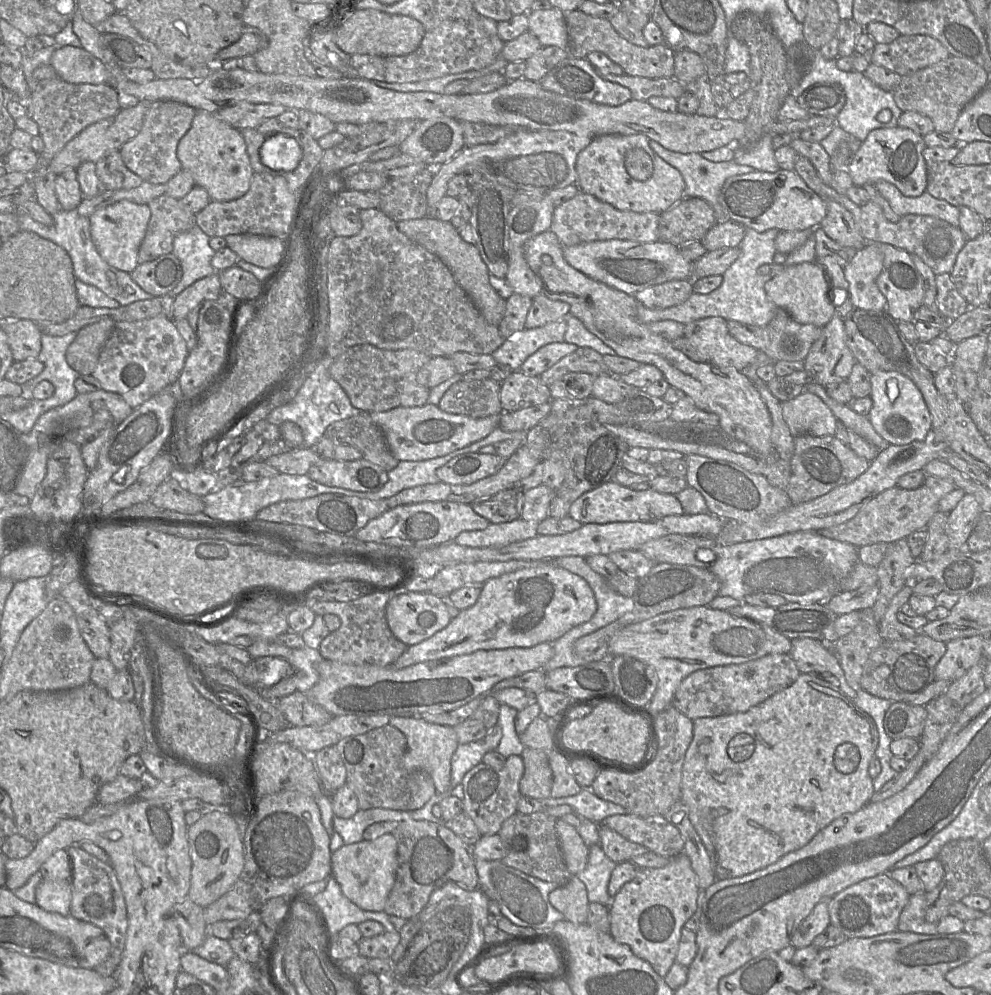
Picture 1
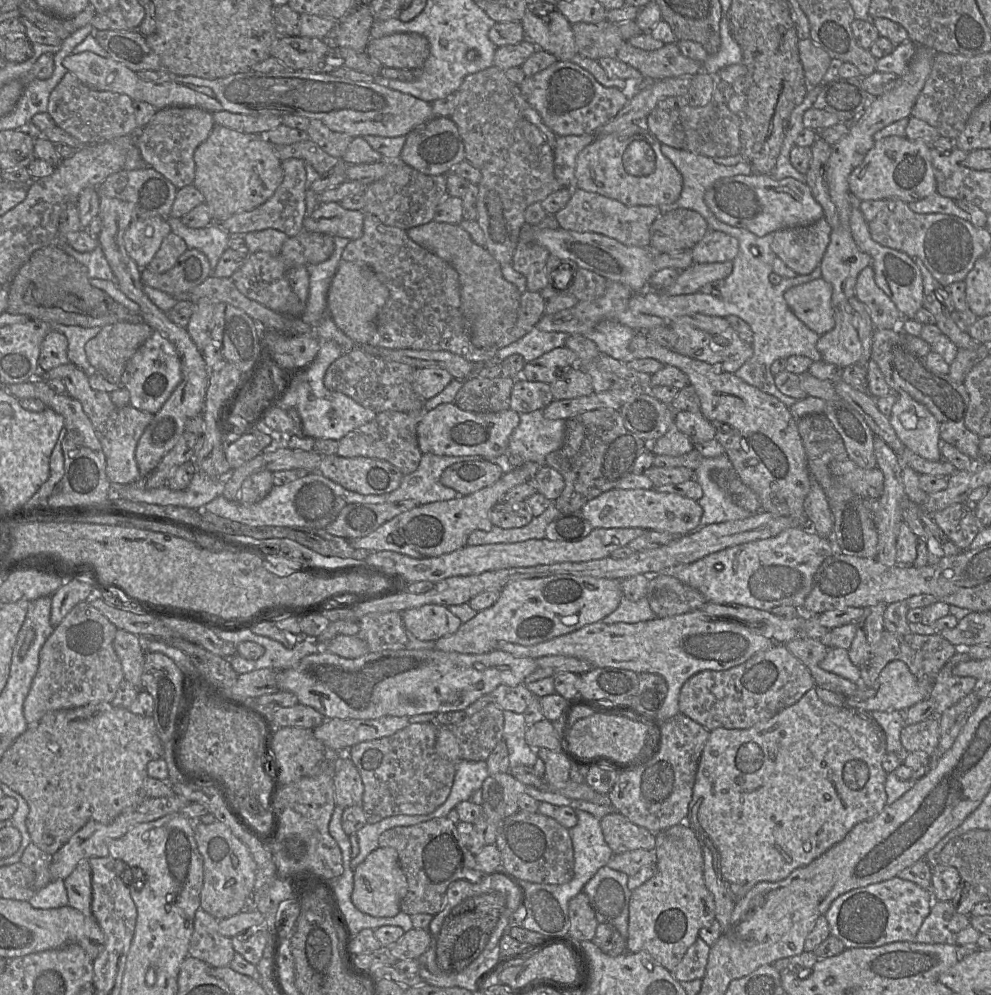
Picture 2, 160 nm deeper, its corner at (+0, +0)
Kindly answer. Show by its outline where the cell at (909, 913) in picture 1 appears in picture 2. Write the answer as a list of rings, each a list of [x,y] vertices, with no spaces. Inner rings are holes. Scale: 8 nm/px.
[[[934,900],[931,911],[922,923],[915,940],[918,943],[957,945],[958,933],[968,926],[970,915],[958,913],[950,901]]]

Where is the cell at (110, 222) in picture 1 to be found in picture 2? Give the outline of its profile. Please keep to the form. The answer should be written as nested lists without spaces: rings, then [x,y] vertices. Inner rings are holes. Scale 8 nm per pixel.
[[[165,217],[133,219],[124,233],[125,250],[140,269],[146,268],[170,232]]]

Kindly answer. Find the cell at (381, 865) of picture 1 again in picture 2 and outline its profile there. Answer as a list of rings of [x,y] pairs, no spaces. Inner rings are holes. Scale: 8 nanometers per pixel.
[[[378,847],[354,869],[351,900],[362,913],[373,917],[394,917],[401,911],[401,902],[407,889],[397,851],[391,847]]]

